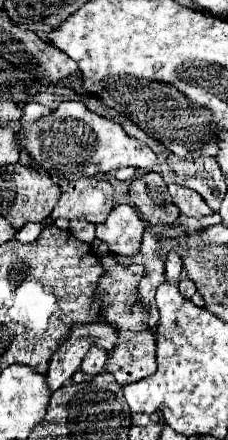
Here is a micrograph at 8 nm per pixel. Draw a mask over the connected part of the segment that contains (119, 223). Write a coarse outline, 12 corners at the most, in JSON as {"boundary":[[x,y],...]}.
{"boundary":[[116,205],[96,237],[116,255],[139,253],[144,221]]}

